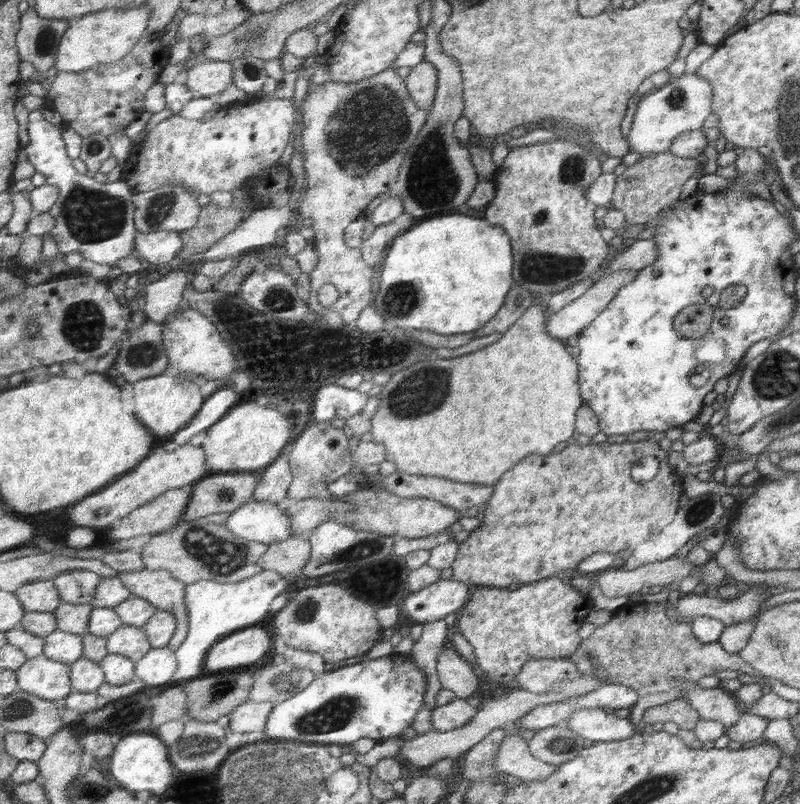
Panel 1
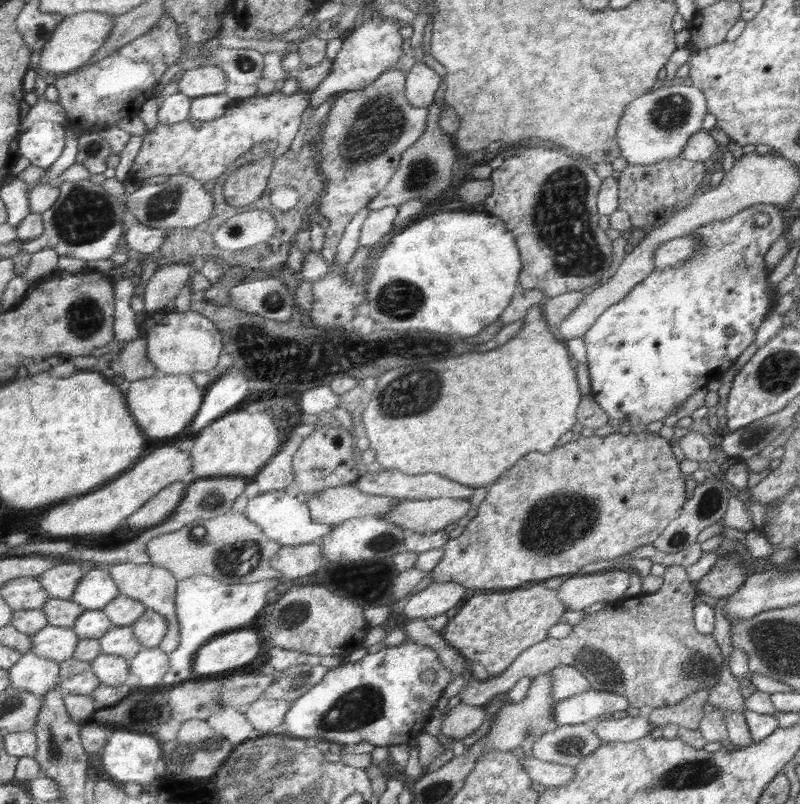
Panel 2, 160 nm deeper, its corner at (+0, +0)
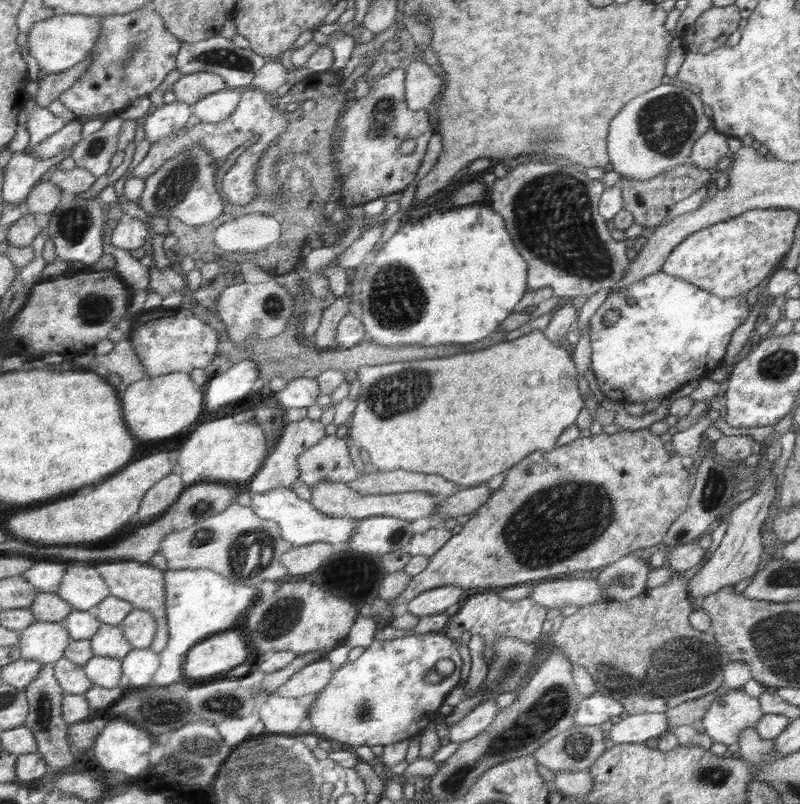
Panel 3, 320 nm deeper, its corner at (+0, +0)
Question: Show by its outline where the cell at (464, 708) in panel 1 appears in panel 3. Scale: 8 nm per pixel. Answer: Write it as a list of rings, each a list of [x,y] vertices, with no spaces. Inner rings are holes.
[[[488,698],[449,728],[448,739],[461,743],[476,738],[497,718],[499,710],[495,699]]]

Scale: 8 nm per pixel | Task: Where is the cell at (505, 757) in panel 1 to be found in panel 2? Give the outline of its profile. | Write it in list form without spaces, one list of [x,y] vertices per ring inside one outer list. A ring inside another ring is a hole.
[[[533,756],[523,757],[522,766],[536,783],[546,787],[566,786],[575,775],[574,767],[538,760]]]

